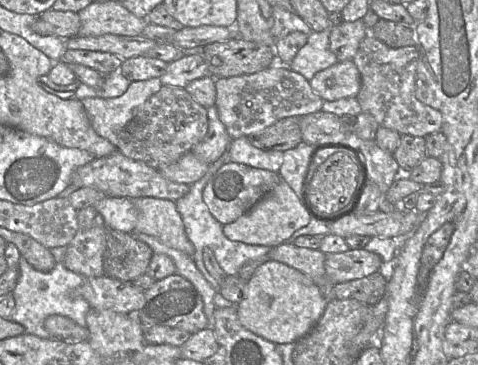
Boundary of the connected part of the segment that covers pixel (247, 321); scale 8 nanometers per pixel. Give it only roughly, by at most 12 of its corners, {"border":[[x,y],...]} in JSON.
{"border":[[268,260],[235,306],[274,344],[306,336],[327,297],[304,273]]}

